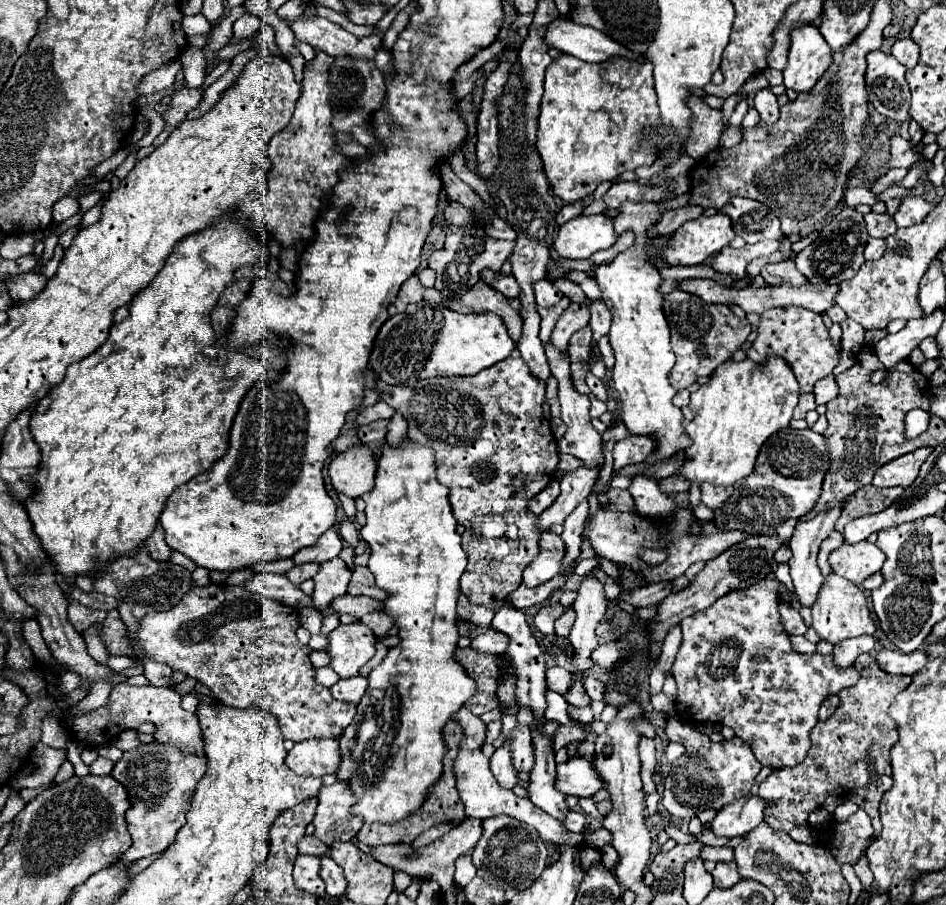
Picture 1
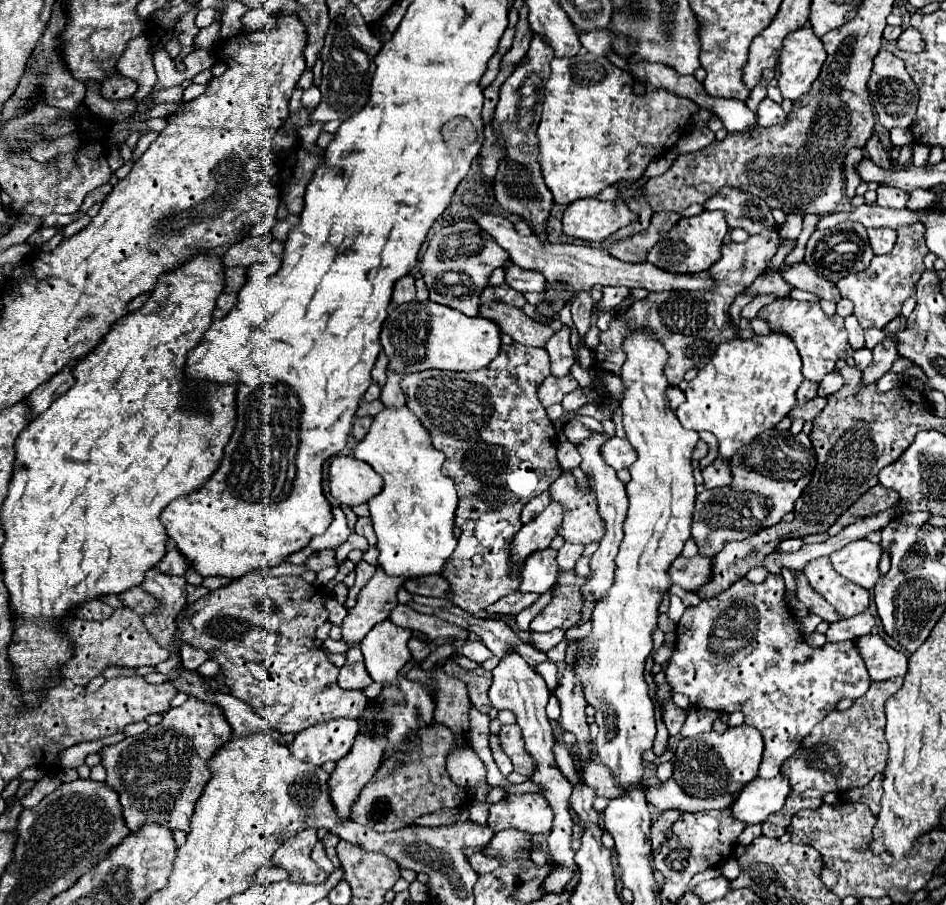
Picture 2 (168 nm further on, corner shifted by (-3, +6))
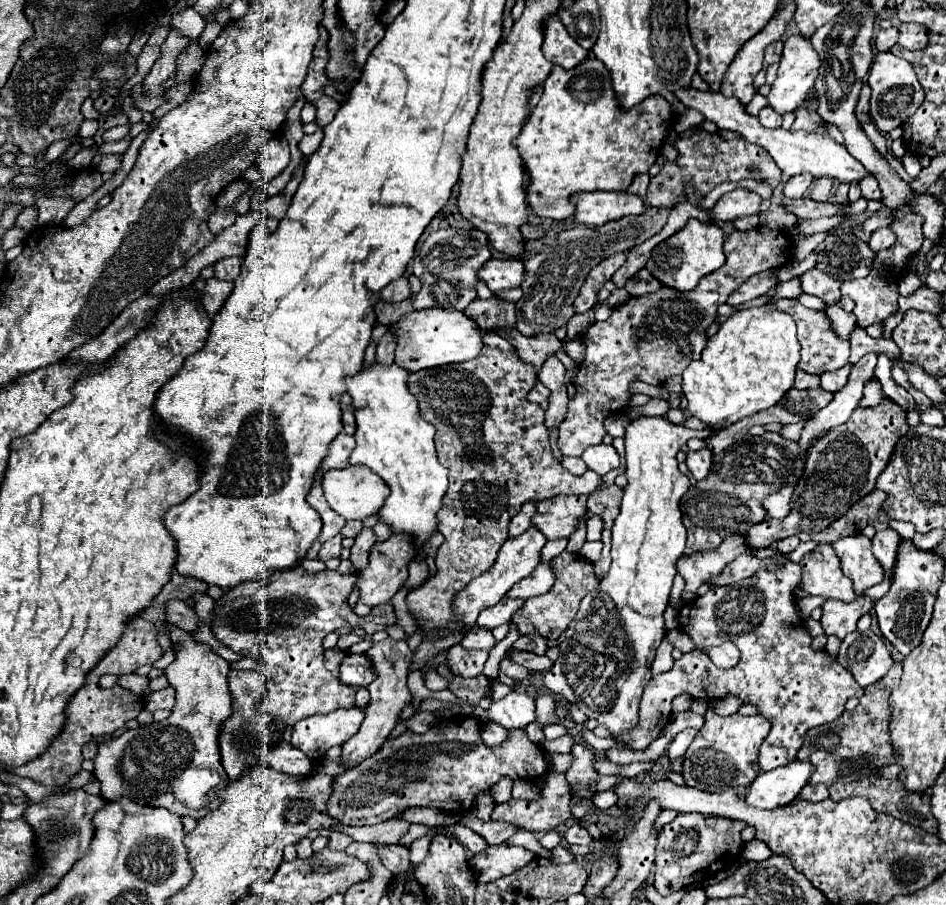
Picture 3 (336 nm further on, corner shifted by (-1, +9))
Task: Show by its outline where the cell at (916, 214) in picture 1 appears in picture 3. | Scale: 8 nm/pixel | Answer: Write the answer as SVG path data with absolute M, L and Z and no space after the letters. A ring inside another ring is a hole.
M873 176L859 180L859 188L861 188L863 198L867 198L867 200L881 200L881 190L879 190L877 180Z

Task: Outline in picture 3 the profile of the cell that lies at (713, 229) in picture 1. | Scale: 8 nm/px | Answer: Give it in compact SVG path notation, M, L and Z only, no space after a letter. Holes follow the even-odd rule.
M689 220L683 230L679 230L677 234L673 234L671 238L653 248L645 268L653 274L653 278L661 282L661 286L675 288L679 292L689 292L699 284L703 276L719 270L725 264L723 240L725 234L717 224L703 224L699 220Z

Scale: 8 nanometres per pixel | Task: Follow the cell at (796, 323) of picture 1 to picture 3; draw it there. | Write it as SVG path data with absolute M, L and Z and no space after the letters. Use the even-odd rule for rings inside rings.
M795 298L777 300L775 304L781 312L789 312L793 316L793 320L797 322L797 340L801 344L801 360L799 360L801 370L805 370L809 374L823 374L827 370L839 370L841 366L845 366L849 362L849 342L841 340L831 330L831 322L827 320L825 314L821 314L819 310L801 306Z

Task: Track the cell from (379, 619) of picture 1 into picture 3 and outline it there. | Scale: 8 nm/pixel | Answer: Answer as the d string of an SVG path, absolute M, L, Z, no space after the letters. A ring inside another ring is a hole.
M391 638L373 644L373 648L367 652L371 656L373 668L377 672L375 682L369 686L371 692L371 702L365 708L365 720L361 722L361 728L357 730L355 736L351 736L345 744L343 744L343 754L341 754L341 762L345 768L353 768L357 764L361 764L363 760L367 760L371 754L375 754L375 750L379 750L383 746L383 742L387 740L387 736L391 734L391 730L395 728L401 710L409 704L411 694L407 688L407 674L409 674L409 666L411 666L411 658L413 652L409 650L407 642L395 642Z

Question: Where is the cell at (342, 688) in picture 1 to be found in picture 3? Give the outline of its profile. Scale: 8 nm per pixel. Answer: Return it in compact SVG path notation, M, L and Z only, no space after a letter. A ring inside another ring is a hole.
M347 654L341 662L341 682L369 686L375 680L375 670L371 670L371 660L367 654Z

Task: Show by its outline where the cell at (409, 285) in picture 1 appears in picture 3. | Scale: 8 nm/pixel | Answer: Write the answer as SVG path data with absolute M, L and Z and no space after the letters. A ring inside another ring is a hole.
M405 276L399 280L393 280L387 288L381 290L381 300L385 300L385 302L401 302L409 296L411 296L411 292L409 292L409 282Z

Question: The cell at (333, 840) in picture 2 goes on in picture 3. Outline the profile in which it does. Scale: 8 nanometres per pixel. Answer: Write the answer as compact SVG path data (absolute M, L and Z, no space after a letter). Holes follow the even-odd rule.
M331 832L329 848L331 848L331 850L345 850L351 842L353 842L353 838L351 838L351 836L341 834L341 832Z

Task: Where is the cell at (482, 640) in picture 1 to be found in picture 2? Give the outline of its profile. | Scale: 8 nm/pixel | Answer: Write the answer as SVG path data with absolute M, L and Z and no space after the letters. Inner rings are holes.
M467 641L463 647L461 647L461 653L473 661L477 661L479 665L491 657L491 651L487 649L487 645L483 641Z

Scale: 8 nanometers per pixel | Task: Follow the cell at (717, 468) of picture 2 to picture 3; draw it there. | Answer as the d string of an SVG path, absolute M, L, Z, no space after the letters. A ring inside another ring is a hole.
M703 448L699 452L687 452L687 460L685 462L687 462L687 468L689 468L689 472L691 472L691 476L695 480L703 480L709 474L711 458L713 458L713 454L707 448Z

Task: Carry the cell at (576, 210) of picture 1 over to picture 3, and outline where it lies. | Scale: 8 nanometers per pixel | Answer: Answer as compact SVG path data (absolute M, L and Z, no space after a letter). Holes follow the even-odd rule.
M643 172L643 174L637 174L631 182L631 186L627 188L629 194L641 194L641 198L645 200L645 192L647 192L647 186L649 186L649 172Z

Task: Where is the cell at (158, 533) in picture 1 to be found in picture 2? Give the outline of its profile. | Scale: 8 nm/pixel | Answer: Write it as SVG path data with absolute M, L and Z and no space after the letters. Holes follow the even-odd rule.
M169 547L165 557L159 561L157 569L161 569L161 573L169 573L169 575L183 575L185 573L185 557L181 557L179 549Z

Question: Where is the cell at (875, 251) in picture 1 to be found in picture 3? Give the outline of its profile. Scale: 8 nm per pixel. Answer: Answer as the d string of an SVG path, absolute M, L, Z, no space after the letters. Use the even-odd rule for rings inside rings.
M879 228L871 234L871 240L869 240L869 246L873 252L879 252L879 250L885 250L889 248L891 244L895 244L895 232L891 228Z

